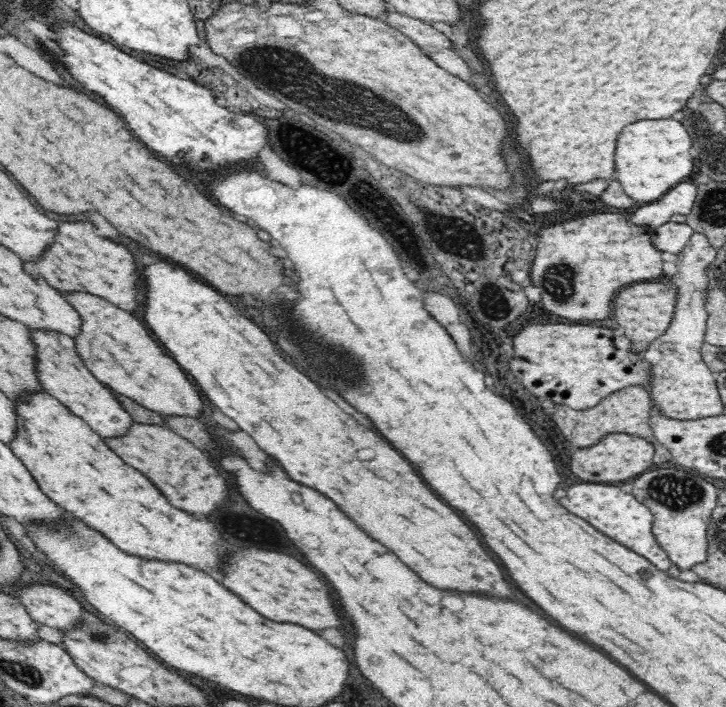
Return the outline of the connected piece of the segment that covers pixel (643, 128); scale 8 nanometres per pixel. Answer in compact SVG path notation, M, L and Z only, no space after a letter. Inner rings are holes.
M673 118L640 120L636 124L630 124L624 128L624 132L620 132L620 140L616 142L616 180L638 205L662 198L692 174L692 139L683 124Z

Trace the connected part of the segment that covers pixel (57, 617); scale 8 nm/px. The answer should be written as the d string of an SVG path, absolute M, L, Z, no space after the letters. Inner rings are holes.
M31 584L16 588L17 599L28 614L38 623L59 631L67 631L79 625L90 614L74 599L56 586Z

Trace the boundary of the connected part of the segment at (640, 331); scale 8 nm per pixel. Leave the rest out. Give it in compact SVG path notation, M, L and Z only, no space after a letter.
M667 280L662 282L642 281L633 284L630 288L622 288L622 292L615 296L614 320L616 320L616 326L624 328L623 335L632 342L632 352L645 351L653 340L664 334L675 313L676 297L677 288Z

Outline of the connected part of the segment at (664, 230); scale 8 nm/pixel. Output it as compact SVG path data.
M668 221L651 231L651 241L658 251L678 254L693 234L688 223Z

